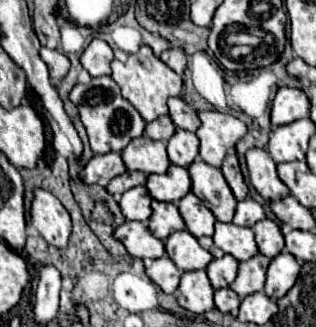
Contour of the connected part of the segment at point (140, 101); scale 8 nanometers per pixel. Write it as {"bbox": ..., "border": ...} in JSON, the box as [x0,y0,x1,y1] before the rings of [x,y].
{"bbox":[110,46,182,122],"border":[[[141,46],[140,50],[133,54],[128,54],[119,49],[113,50],[113,52],[117,60],[112,60],[112,64],[110,64],[112,66],[112,78],[120,86],[122,96],[140,112],[140,116],[146,122],[152,122],[158,116],[166,116],[168,114],[166,100],[170,96],[180,94],[182,78],[174,70],[170,70],[160,58],[156,58],[148,46]]]}

